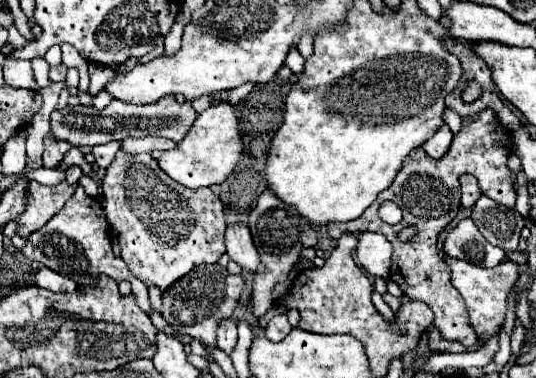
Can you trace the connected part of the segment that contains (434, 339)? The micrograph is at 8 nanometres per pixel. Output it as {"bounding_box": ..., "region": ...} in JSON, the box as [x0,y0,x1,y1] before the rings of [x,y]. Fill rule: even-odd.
{"bounding_box":[429,331,465,353],"region":[[[429,331],[429,345],[431,345],[431,349],[435,349],[435,351],[451,351],[451,353],[461,353],[461,351],[465,351],[463,343],[445,341],[445,339],[441,339],[441,335],[439,335],[437,331]]]}

